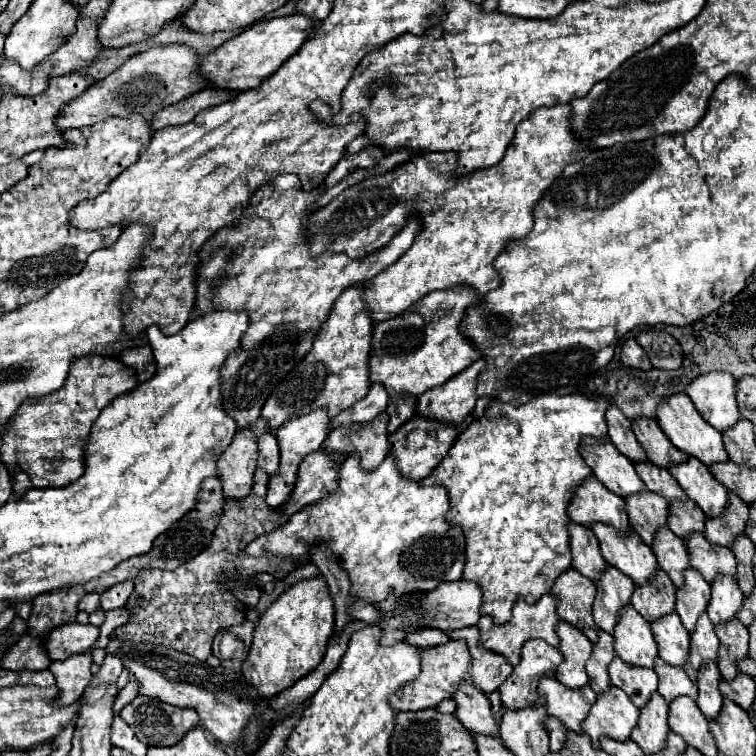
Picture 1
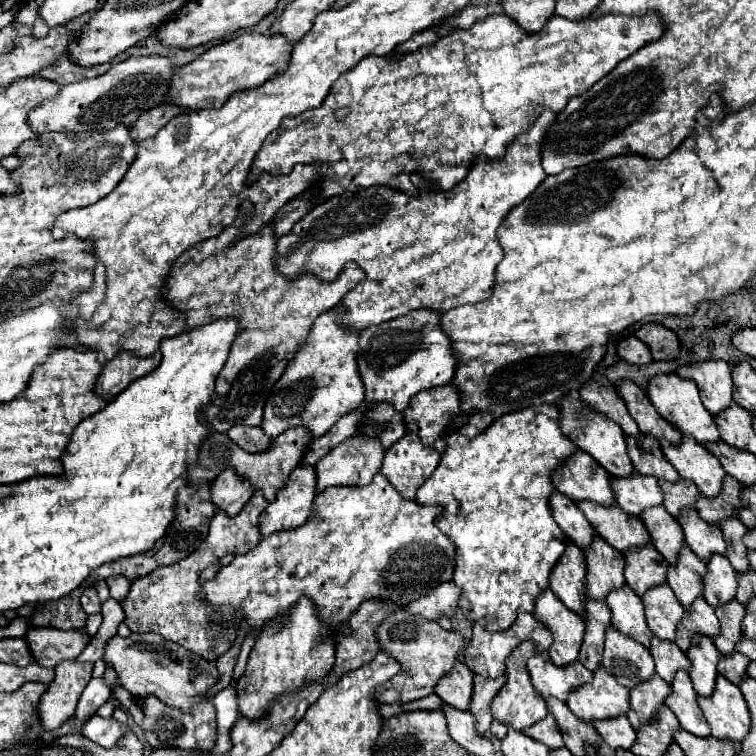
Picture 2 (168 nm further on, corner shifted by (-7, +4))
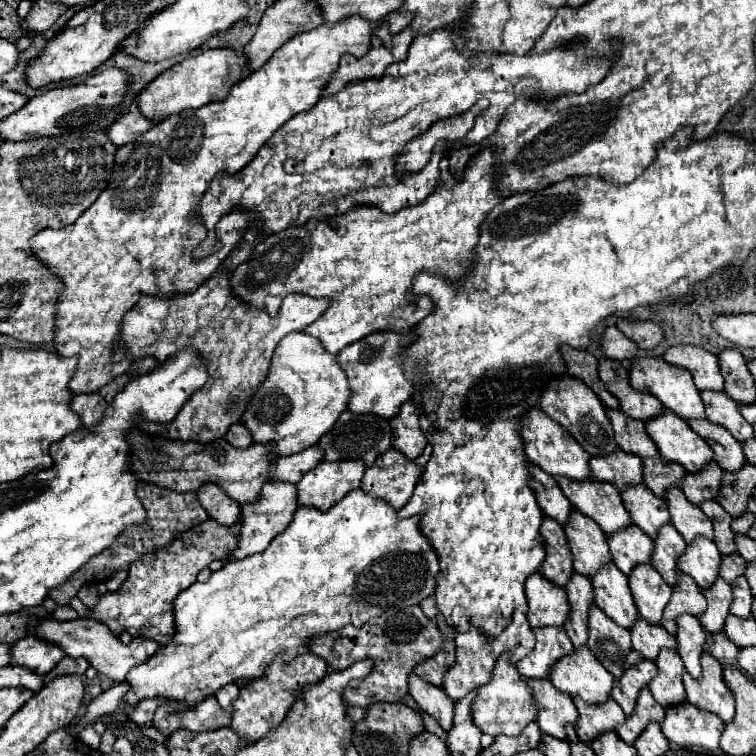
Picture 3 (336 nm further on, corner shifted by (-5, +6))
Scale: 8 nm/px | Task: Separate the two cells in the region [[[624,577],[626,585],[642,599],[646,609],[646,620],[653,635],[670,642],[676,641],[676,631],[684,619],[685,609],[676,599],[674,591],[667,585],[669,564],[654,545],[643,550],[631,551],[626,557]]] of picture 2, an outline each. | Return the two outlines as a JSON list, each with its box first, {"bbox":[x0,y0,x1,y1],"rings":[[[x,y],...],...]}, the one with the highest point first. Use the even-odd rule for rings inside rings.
[{"bbox":[624,545,669,599],"rings":[[[654,545],[643,550],[631,551],[626,557],[624,577],[626,585],[641,599],[652,588],[667,585],[669,564]]]},{"bbox":[643,585,685,642],"rings":[[[668,585],[652,588],[643,596],[646,620],[653,635],[670,642],[676,641],[676,631],[684,619],[685,609]]]}]

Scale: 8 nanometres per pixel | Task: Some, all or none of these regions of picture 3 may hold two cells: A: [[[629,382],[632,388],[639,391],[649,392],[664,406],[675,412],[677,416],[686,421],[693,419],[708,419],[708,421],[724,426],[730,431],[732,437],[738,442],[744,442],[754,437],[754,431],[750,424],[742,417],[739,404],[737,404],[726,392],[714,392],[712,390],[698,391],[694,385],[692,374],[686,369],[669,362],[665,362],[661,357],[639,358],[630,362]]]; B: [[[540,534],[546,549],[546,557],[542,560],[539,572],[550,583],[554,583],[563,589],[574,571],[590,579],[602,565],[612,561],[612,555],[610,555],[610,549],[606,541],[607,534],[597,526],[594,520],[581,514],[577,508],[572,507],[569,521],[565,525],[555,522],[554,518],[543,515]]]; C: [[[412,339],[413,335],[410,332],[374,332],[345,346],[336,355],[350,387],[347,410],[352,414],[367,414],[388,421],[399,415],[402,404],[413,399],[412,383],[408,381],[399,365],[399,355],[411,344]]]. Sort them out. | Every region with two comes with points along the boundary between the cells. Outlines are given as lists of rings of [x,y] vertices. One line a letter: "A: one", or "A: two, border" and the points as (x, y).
A: two, border (700, 391), (699, 396), (706, 418)
B: two, border (563, 525), (564, 537), (567, 541), (572, 557), (572, 566), (575, 570)
C: one

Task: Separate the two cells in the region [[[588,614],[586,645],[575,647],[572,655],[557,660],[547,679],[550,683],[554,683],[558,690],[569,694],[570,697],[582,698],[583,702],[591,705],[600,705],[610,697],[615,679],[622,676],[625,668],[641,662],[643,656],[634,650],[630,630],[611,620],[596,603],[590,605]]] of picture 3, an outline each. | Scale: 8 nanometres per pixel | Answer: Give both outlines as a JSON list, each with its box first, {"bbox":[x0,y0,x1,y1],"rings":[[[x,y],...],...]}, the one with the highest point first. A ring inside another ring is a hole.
[{"bbox":[585,603,643,679],"rings":[[[596,603],[590,605],[588,614],[585,646],[614,679],[620,678],[625,668],[641,662],[643,656],[634,650],[630,630],[611,620]]]},{"bbox":[547,645,615,705],"rings":[[[585,645],[575,647],[572,655],[557,660],[547,679],[558,690],[591,705],[606,702],[615,681]]]}]

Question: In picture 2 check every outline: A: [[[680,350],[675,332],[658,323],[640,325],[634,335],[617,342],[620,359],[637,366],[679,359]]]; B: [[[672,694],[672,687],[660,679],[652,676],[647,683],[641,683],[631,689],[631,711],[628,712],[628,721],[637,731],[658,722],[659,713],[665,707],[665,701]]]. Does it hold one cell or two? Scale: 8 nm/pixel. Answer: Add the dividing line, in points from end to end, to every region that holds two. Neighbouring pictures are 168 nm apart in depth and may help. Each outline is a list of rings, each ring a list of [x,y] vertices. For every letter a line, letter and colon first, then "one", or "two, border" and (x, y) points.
A: two, border (634, 335), (649, 349), (653, 360)
B: one

